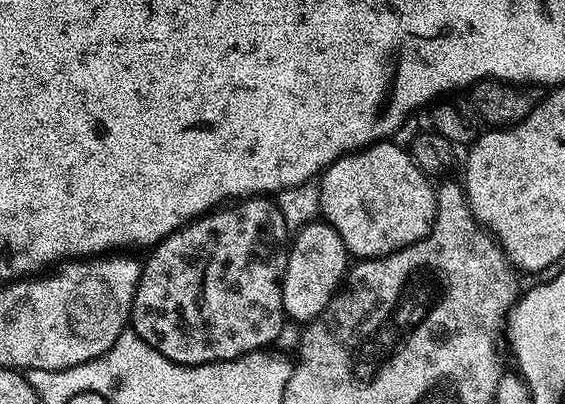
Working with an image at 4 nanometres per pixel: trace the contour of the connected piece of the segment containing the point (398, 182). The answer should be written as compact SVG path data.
M380 140L354 154L345 154L318 178L323 221L336 230L349 255L360 260L384 258L387 254L414 245L432 231L436 219L436 191L433 183L428 183L431 181L416 167L411 153L394 143L392 140Z

